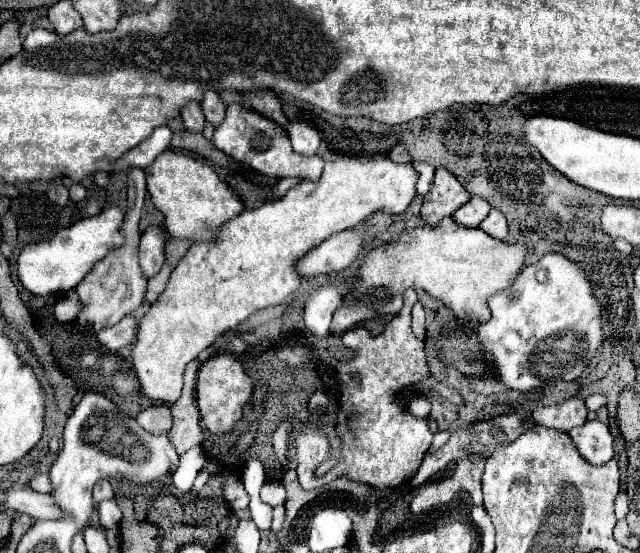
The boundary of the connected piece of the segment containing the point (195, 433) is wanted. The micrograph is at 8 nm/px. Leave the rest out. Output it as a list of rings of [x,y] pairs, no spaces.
[[[198,362],[188,364],[186,374],[184,374],[182,396],[172,404],[174,426],[168,434],[168,438],[178,454],[188,452],[192,446],[198,446],[204,440],[204,434],[200,428],[200,412],[198,412],[196,400],[194,400],[196,372],[198,372]]]

